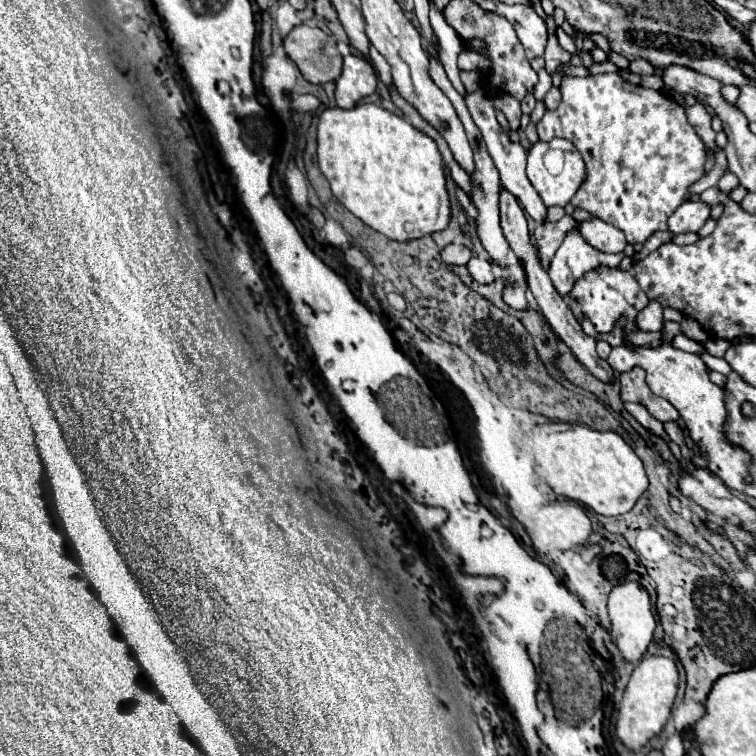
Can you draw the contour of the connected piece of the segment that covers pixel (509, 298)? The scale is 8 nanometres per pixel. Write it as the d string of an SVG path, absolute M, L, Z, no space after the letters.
M513 264L505 270L507 276L507 286L503 292L503 300L517 310L523 310L529 306L529 290L527 290L527 280L523 274L523 268L519 264Z

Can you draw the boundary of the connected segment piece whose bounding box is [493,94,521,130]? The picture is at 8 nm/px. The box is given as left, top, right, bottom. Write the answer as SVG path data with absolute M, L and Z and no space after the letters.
M501 94L495 96L493 104L507 116L511 130L519 130L519 118L521 118L521 102L515 96L509 94Z

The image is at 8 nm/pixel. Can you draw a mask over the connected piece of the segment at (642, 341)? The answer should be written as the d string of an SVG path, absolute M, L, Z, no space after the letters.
M639 330L639 332L627 334L625 337L639 346L659 346L659 342L661 342L661 332L642 332Z

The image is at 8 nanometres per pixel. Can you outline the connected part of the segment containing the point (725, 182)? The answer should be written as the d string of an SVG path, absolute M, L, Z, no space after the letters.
M725 172L723 174L723 178L719 180L719 184L717 184L717 188L723 192L723 194L729 194L733 188L737 188L739 186L739 180L737 180L737 176L733 176L733 172Z

